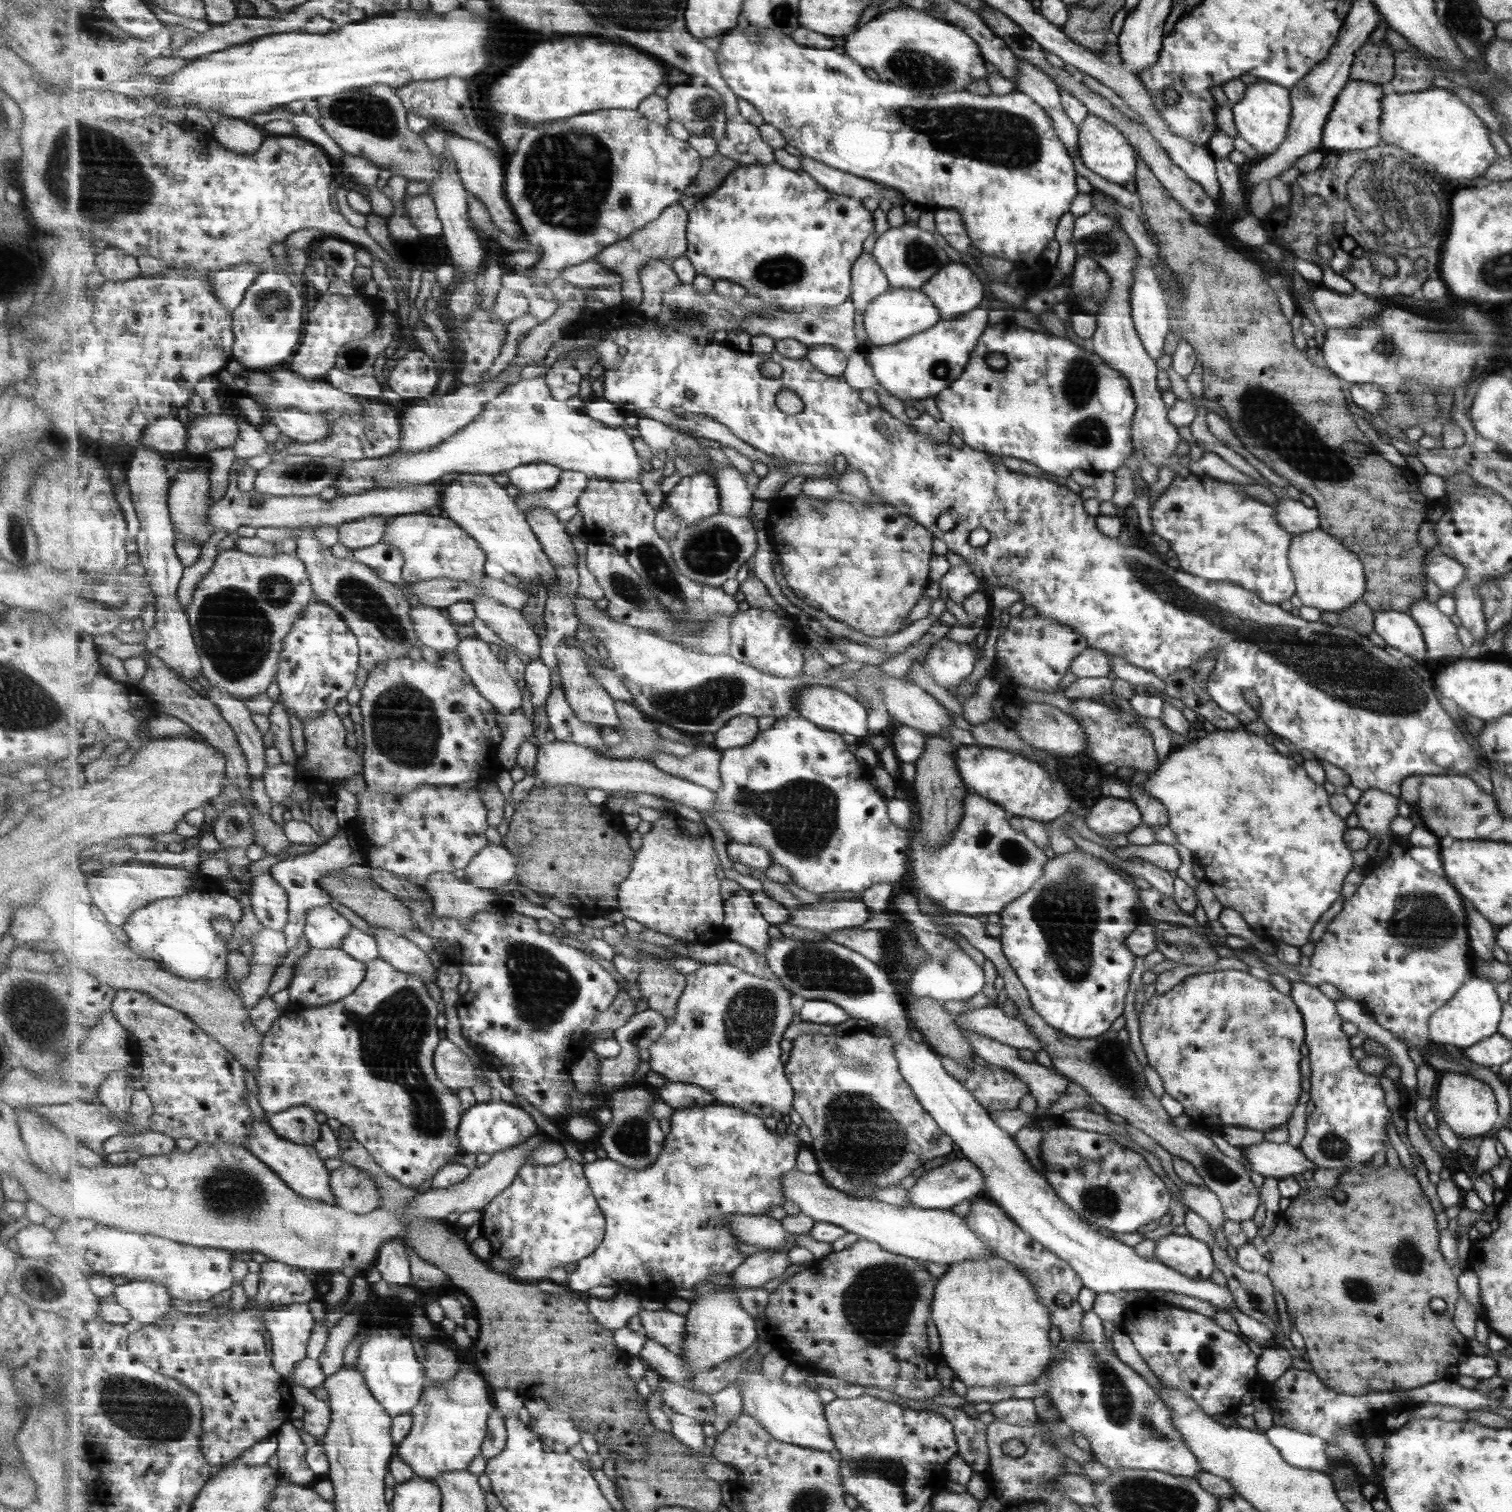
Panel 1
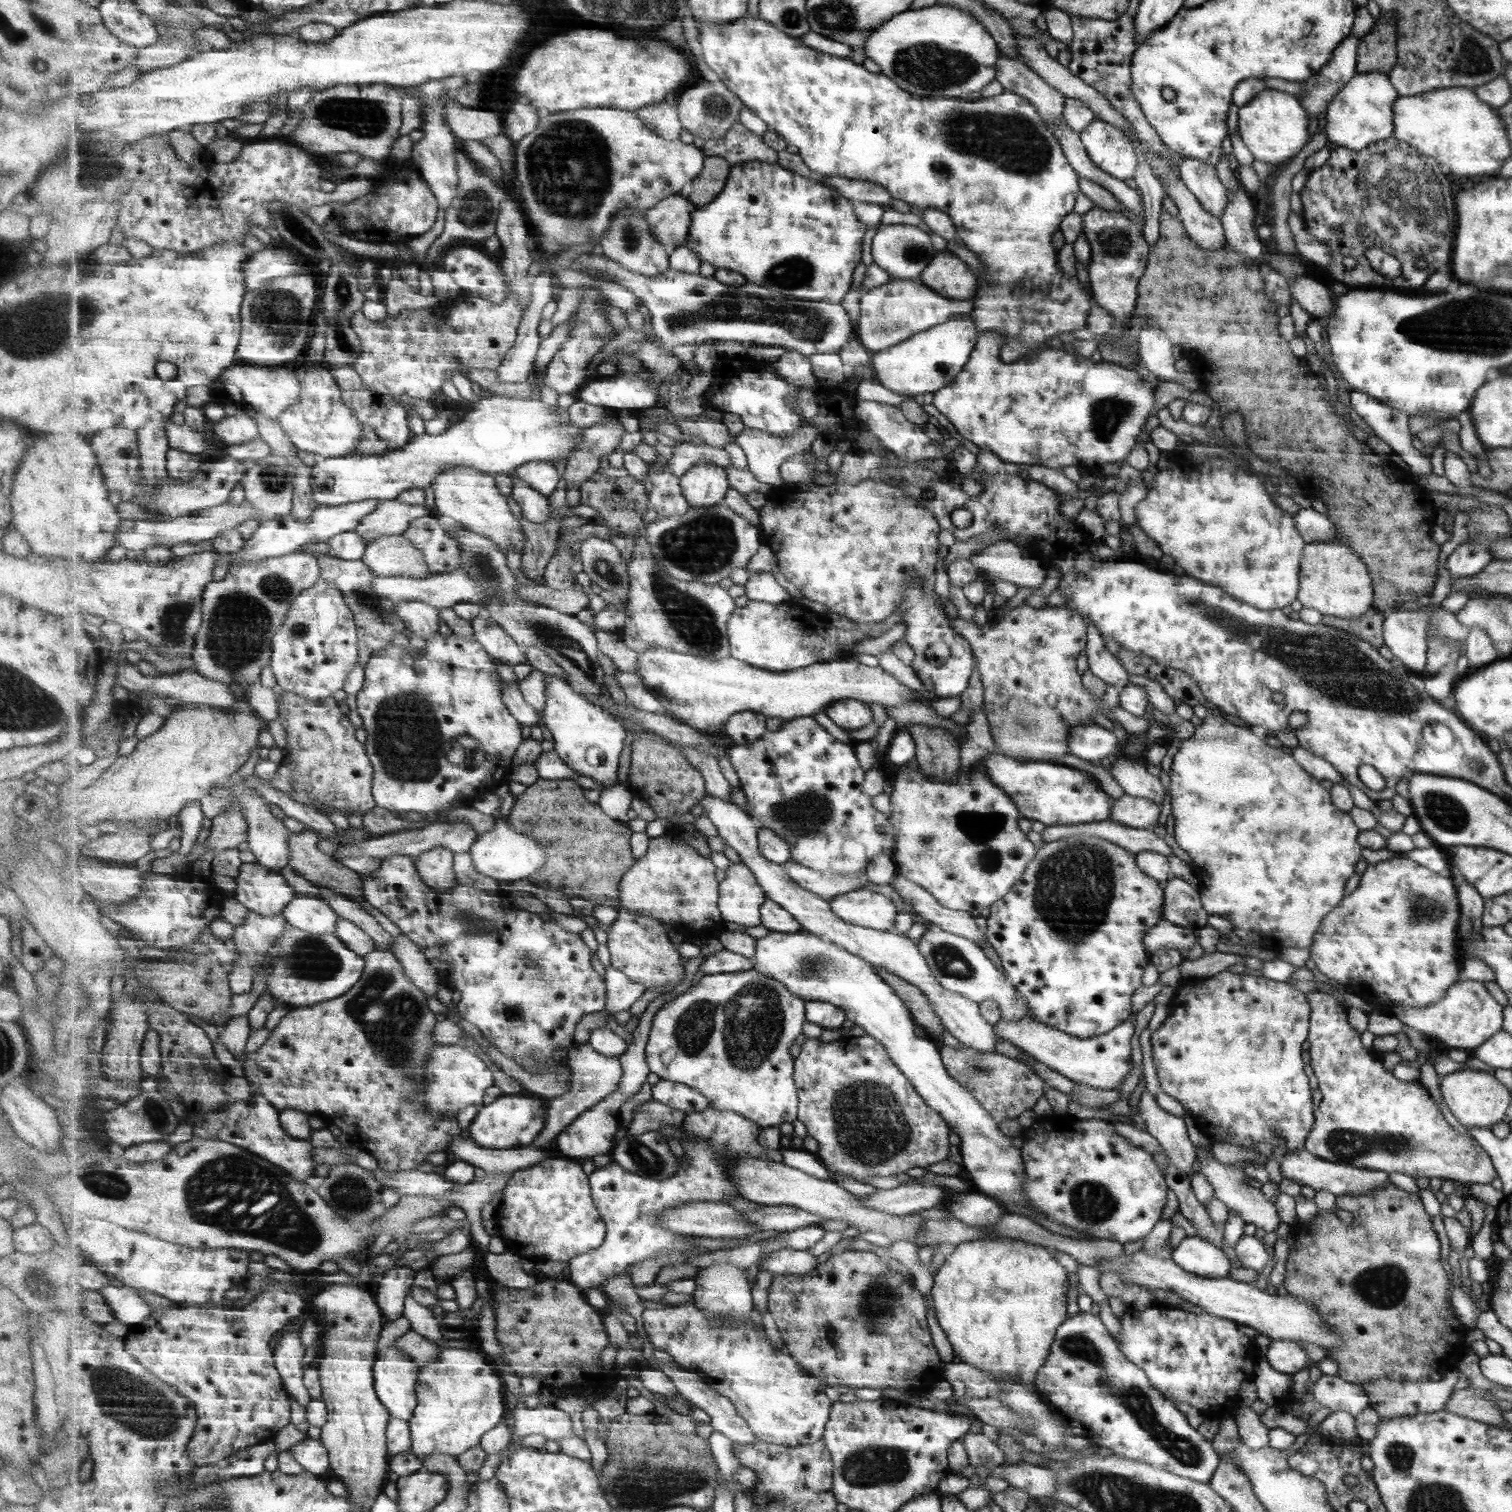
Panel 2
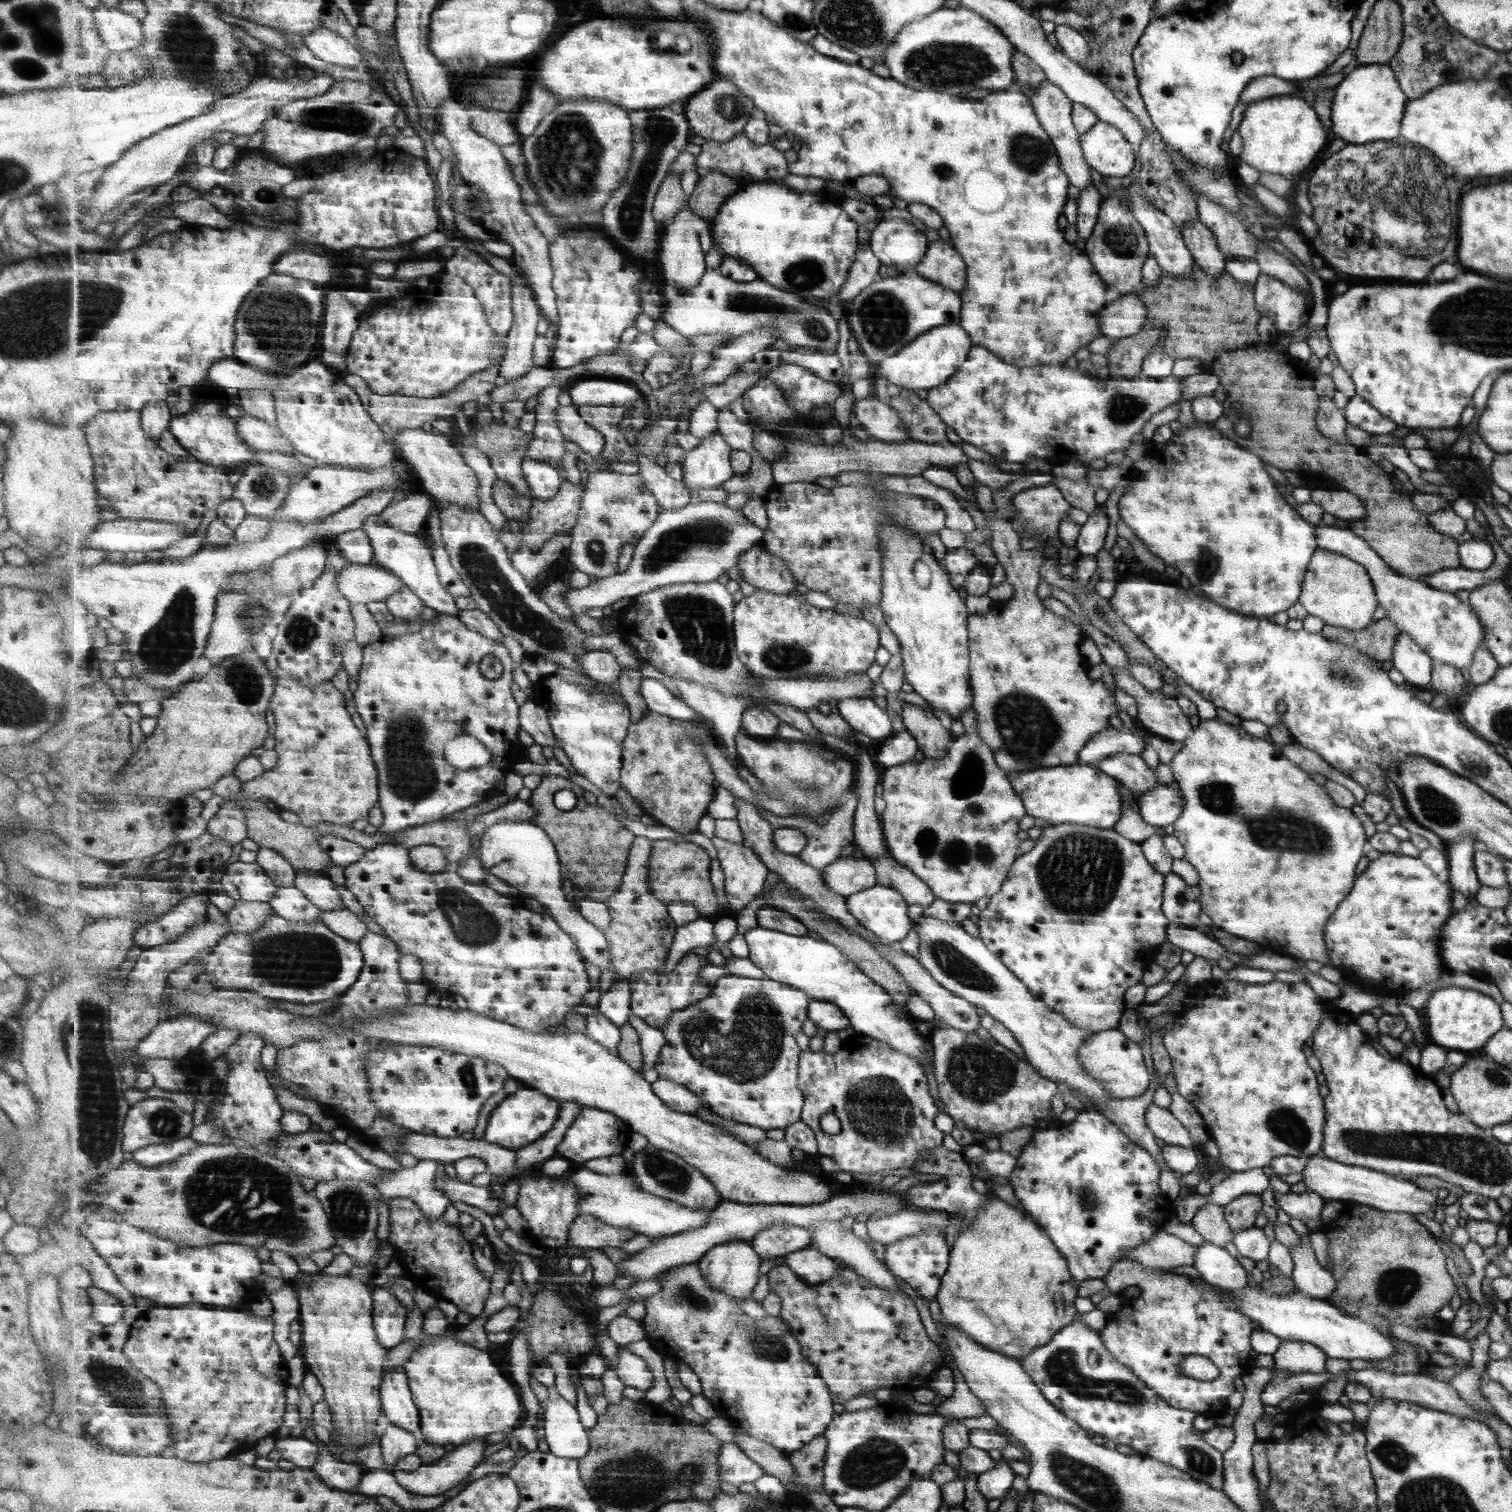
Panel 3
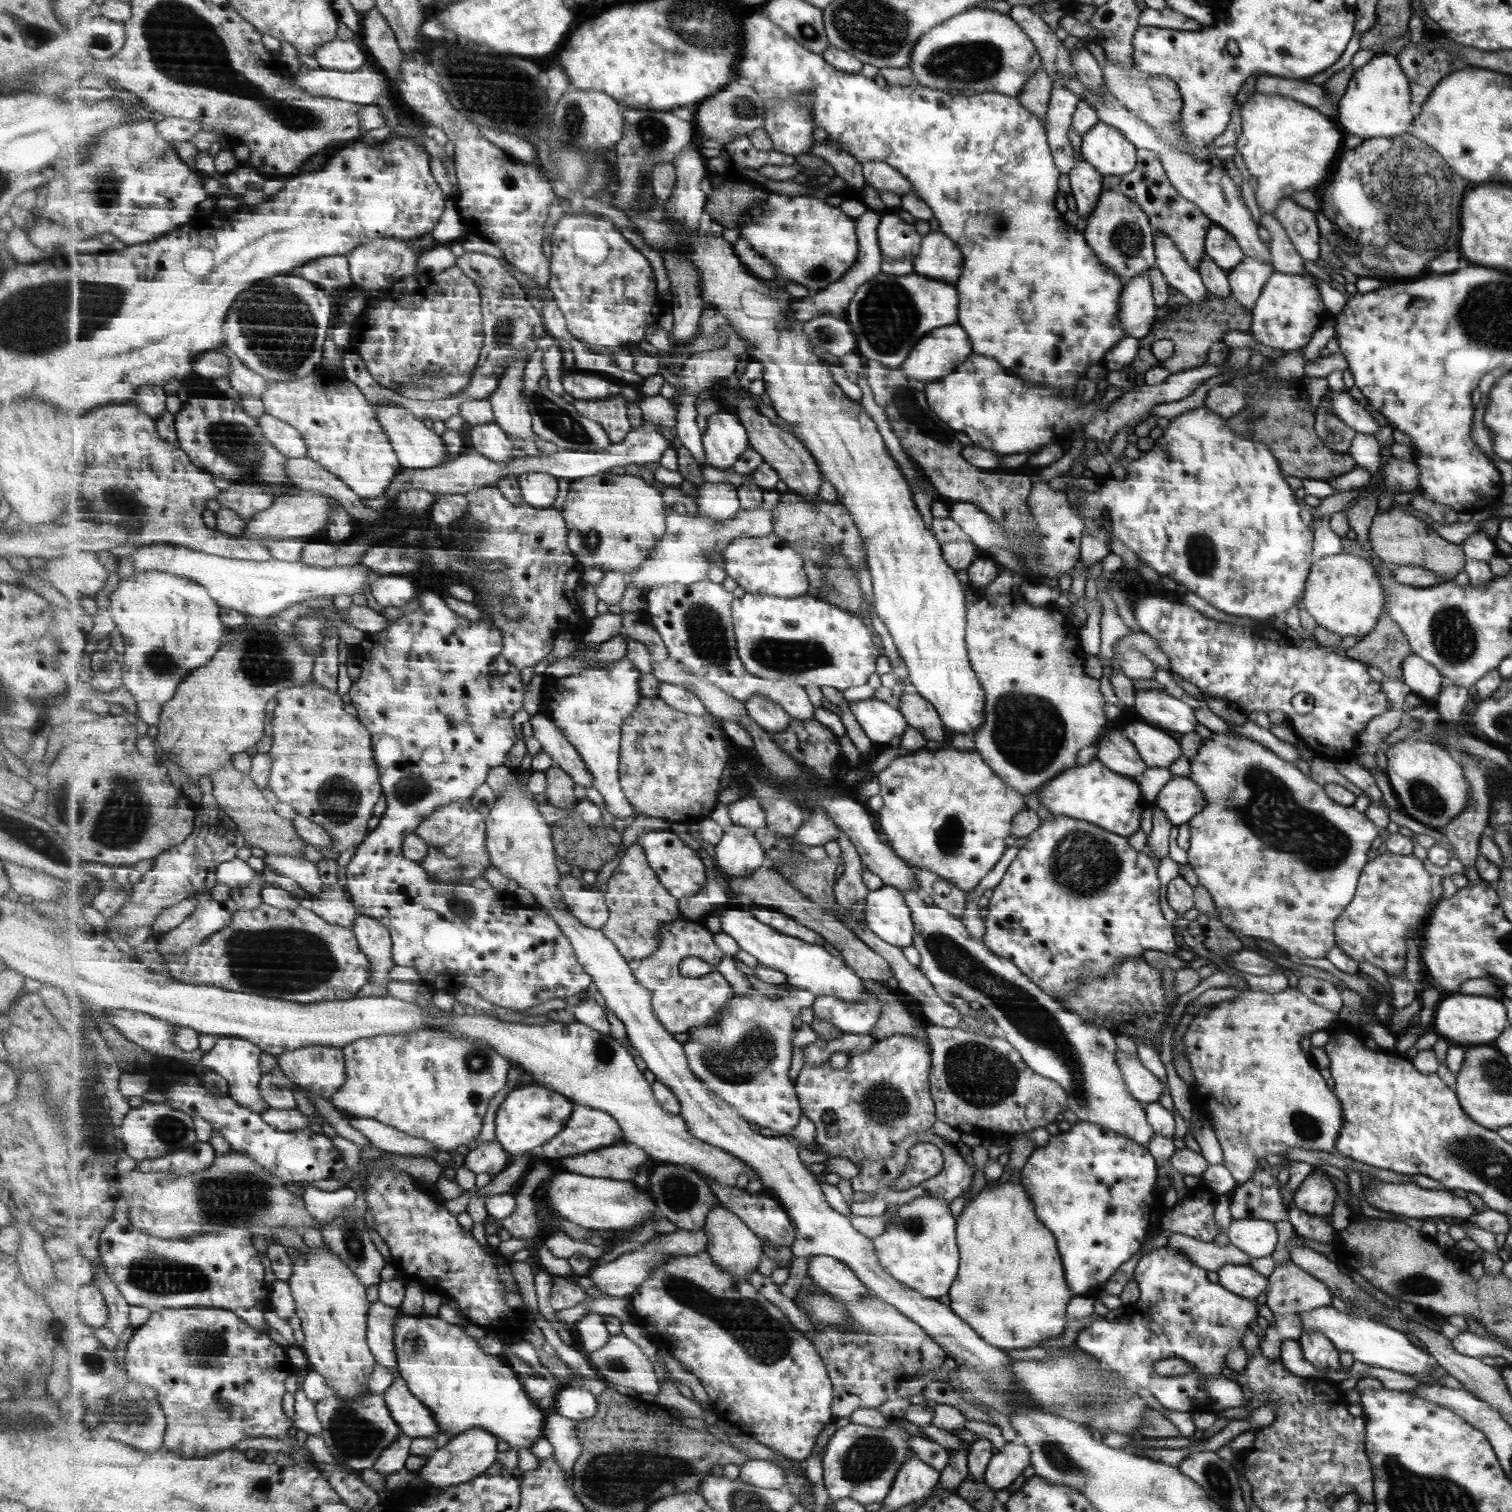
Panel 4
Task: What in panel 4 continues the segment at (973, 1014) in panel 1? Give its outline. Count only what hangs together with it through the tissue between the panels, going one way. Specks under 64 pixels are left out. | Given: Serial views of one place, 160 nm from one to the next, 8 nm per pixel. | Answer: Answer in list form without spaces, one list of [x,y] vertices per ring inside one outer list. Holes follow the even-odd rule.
[[[1116,1050],[1115,1061],[1120,1067],[1120,1073],[1129,1094],[1137,1102],[1157,1101],[1166,1083],[1161,1083],[1149,1070],[1145,1069],[1136,1054],[1125,1054]]]

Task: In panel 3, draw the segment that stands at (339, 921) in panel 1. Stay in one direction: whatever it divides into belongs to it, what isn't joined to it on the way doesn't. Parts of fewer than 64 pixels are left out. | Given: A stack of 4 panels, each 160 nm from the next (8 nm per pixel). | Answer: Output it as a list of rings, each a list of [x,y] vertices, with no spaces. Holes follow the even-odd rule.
[[[296,886],[281,887],[269,903],[273,911],[293,923],[315,923],[321,920],[321,910]]]

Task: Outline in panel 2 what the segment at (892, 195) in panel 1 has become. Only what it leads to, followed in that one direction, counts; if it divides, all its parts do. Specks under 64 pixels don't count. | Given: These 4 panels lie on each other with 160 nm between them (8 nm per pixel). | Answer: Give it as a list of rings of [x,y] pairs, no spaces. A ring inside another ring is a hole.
[[[824,176],[824,182],[836,188],[852,202],[869,202],[884,207],[891,202],[891,195],[882,186],[871,181],[851,180],[842,176]]]

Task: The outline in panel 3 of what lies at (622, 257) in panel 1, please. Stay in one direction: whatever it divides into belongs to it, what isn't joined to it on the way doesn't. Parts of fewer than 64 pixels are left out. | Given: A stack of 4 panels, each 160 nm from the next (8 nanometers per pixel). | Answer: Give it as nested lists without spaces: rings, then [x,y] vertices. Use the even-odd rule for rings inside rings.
[[[669,174],[662,182],[656,196],[655,220],[663,229],[665,224],[672,222],[687,205],[687,196],[685,196],[683,186],[681,186],[681,174]]]

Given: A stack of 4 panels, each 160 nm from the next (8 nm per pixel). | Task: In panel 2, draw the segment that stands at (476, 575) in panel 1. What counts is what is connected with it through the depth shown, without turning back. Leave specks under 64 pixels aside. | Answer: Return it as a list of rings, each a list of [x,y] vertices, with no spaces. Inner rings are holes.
[[[438,514],[411,520],[409,528],[402,535],[423,552],[430,574],[453,573],[464,568],[458,530],[445,528]]]

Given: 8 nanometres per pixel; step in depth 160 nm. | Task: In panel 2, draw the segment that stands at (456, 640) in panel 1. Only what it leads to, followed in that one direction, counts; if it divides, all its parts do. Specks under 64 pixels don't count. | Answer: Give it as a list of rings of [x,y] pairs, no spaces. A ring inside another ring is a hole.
[[[419,600],[399,602],[396,607],[408,631],[412,631],[416,636],[427,641],[439,632],[440,609]]]

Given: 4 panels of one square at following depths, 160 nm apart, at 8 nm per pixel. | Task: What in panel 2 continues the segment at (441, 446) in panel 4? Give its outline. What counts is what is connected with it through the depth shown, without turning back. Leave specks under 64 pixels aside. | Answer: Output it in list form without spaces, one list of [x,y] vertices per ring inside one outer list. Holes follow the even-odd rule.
[[[454,466],[436,478],[432,488],[436,500],[436,514],[451,517],[466,530],[486,536],[506,555],[510,550],[521,555],[524,553],[527,542],[522,518],[517,518],[511,512],[509,500],[501,494],[494,475],[471,466]]]

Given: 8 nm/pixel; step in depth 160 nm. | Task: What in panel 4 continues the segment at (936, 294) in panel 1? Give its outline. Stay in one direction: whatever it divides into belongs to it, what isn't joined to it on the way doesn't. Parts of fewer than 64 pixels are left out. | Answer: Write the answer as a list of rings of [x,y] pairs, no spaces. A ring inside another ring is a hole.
[[[931,231],[921,239],[921,252],[912,262],[913,272],[955,284],[961,274],[960,249],[942,231]]]

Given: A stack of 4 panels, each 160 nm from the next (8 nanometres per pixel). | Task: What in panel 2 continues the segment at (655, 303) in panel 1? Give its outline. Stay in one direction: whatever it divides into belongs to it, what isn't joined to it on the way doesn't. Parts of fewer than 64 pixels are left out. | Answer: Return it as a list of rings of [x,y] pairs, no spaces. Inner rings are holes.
[[[621,210],[615,215],[612,227],[603,235],[597,244],[601,254],[620,262],[625,268],[645,276],[659,276],[671,269],[670,255],[664,244],[661,244],[650,231],[649,221],[643,210]]]

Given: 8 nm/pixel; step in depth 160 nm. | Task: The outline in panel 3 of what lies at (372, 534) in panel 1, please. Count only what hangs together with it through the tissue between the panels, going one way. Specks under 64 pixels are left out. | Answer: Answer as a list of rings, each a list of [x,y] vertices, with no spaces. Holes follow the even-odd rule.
[[[419,489],[415,491],[407,499],[389,505],[380,518],[391,528],[416,535],[425,527],[430,516],[429,509],[438,505],[427,493]]]

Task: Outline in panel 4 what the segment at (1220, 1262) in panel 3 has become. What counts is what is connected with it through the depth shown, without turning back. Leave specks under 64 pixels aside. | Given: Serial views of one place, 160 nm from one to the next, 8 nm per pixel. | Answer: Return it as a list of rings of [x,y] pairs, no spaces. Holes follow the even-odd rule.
[[[1222,1264],[1216,1270],[1216,1273],[1218,1285],[1241,1298],[1255,1300],[1261,1292],[1263,1292],[1263,1294],[1266,1293],[1268,1285],[1267,1279],[1263,1277],[1263,1275],[1259,1275],[1259,1273],[1249,1265]]]

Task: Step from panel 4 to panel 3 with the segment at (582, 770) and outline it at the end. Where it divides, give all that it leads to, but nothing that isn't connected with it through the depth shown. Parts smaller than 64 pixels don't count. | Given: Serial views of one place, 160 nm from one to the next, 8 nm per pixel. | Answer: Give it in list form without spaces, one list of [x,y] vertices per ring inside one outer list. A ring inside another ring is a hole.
[[[530,698],[520,706],[520,726],[540,745],[552,748],[557,744],[550,718],[539,698]]]

